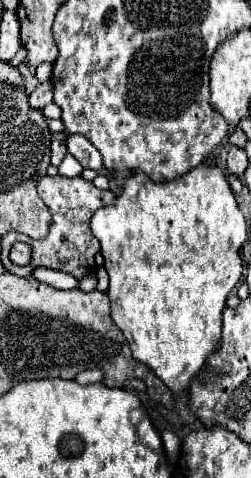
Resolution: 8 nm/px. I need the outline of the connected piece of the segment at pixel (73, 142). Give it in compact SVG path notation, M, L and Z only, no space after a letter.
M71 134L71 136L67 138L67 150L69 150L69 154L73 154L73 156L81 162L81 166L85 166L85 168L99 170L99 168L103 166L97 148L95 148L85 136Z

